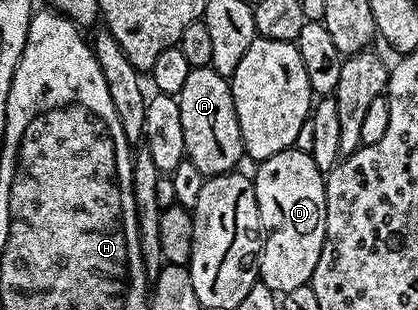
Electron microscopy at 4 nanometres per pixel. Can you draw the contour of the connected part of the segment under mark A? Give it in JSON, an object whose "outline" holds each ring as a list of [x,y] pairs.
{"outline":[[[193,67],[179,93],[182,133],[186,136],[186,158],[206,177],[237,170],[245,158],[244,142],[232,100],[229,80],[211,67]]]}

